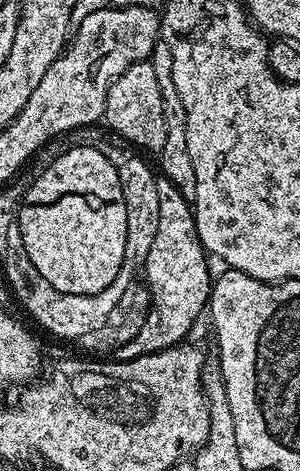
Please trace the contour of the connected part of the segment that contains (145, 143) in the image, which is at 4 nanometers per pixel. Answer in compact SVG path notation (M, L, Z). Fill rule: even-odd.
M150 60L127 66L125 72L117 76L107 93L102 121L116 139L132 147L140 146L151 152L165 148L165 104L161 100L161 84L157 84Z

